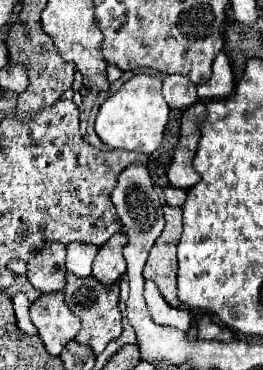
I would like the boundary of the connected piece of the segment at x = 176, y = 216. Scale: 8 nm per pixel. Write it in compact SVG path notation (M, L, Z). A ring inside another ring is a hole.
M164 205L164 219L166 227L150 249L144 277L152 279L160 287L160 293L172 307L188 309L176 297L176 243L180 241L182 233L182 207Z

